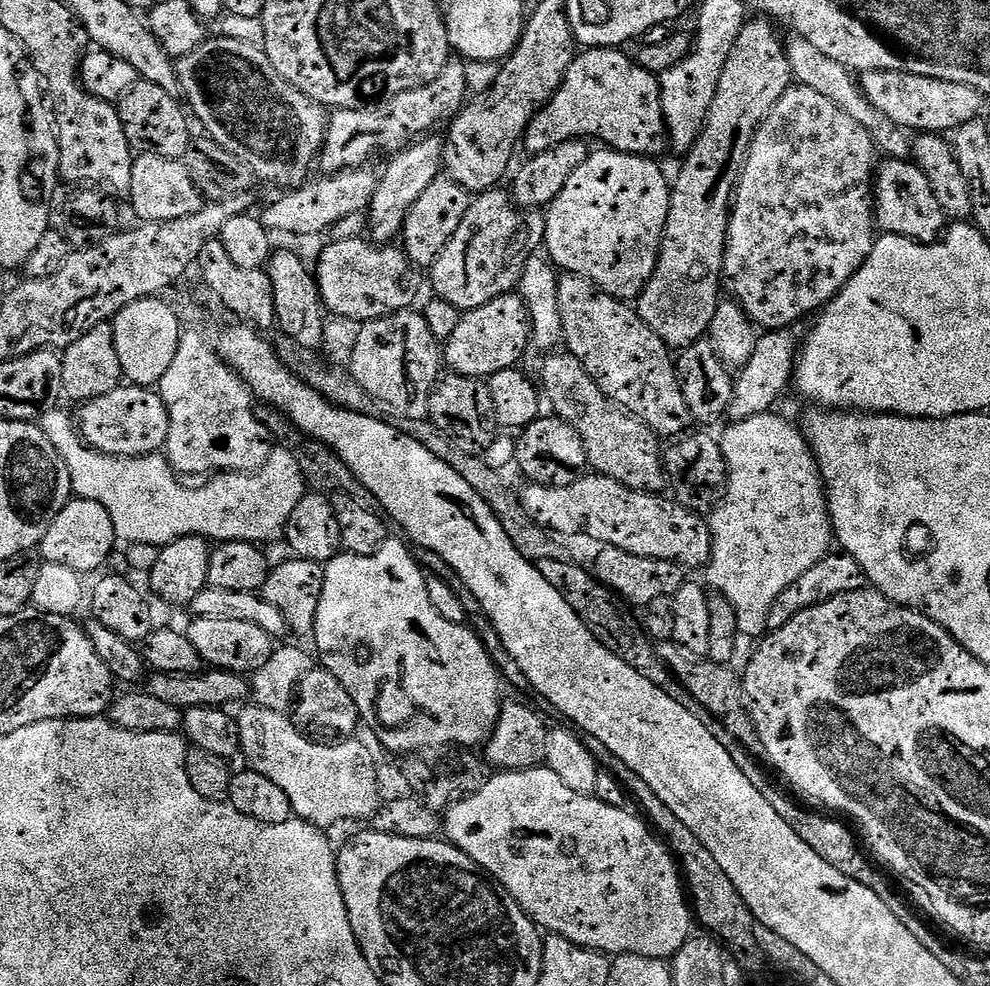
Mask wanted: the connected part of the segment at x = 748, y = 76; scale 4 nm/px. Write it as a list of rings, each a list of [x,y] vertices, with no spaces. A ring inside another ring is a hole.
[[[768,18],[752,19],[745,23],[742,34],[738,34],[738,42],[734,42],[734,50],[730,50],[730,58],[726,58],[722,78],[718,78],[714,102],[711,102],[709,113],[706,114],[704,129],[683,157],[684,165],[681,166],[676,180],[674,176],[671,181],[672,197],[664,238],[660,241],[660,257],[656,259],[654,274],[648,279],[634,304],[642,322],[646,322],[646,326],[650,326],[650,330],[654,330],[654,334],[658,334],[658,338],[662,338],[662,342],[672,350],[688,348],[709,335],[711,320],[722,301],[724,247],[728,244],[728,217],[732,215],[736,181],[740,179],[740,170],[746,162],[748,147],[756,137],[756,131],[760,129],[778,98],[782,98],[782,94],[786,94],[786,90],[794,84],[786,44],[783,39],[780,41],[780,36],[776,33],[777,25]]]

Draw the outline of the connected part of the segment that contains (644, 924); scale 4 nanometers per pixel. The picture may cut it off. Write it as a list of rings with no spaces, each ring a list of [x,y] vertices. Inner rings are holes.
[[[547,766],[500,770],[492,775],[496,776],[490,777],[489,775],[480,787],[473,790],[468,796],[454,800],[443,813],[442,832],[447,843],[461,848],[479,868],[483,868],[497,884],[501,884],[518,902],[520,909],[530,916],[532,921],[545,933],[561,936],[571,944],[579,944],[582,948],[591,948],[605,954],[645,956],[663,961],[675,956],[676,951],[684,945],[684,941],[689,939],[690,933],[693,931],[691,928],[692,924],[694,928],[694,916],[690,911],[689,901],[686,899],[682,873],[671,851],[657,839],[653,829],[639,815],[636,817],[634,813],[623,812],[622,809],[615,808],[614,805],[607,804],[604,800],[596,800],[595,795],[583,796],[570,790],[570,786],[566,786],[566,782],[562,782],[562,778],[558,778],[558,774],[554,774],[554,770],[550,770]]]

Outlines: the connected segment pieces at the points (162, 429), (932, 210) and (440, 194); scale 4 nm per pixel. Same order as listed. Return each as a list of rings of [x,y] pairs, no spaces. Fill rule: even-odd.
[[[125,383],[93,400],[79,405],[78,431],[85,445],[111,456],[146,456],[163,449],[170,430],[170,414],[159,391]]]
[[[885,159],[874,177],[874,207],[877,229],[885,235],[908,237],[932,244],[943,235],[948,218],[920,167],[913,161]]]
[[[441,174],[426,186],[426,191],[418,197],[418,202],[410,206],[410,214],[406,214],[404,231],[402,233],[402,247],[417,269],[428,270],[445,250],[447,243],[454,236],[454,232],[466,217],[467,208],[471,206],[473,197],[454,178]]]

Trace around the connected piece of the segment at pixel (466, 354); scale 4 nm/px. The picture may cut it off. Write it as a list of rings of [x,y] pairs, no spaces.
[[[515,291],[498,296],[484,306],[465,311],[460,321],[454,327],[454,332],[442,344],[442,364],[449,373],[458,376],[474,376],[487,378],[498,374],[498,370],[517,367],[524,356],[524,351],[530,348],[532,334],[532,320],[528,316],[528,307]]]

